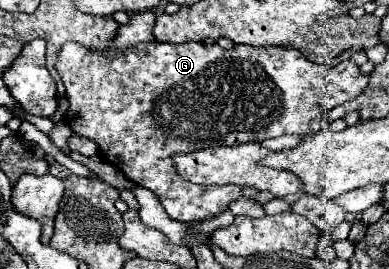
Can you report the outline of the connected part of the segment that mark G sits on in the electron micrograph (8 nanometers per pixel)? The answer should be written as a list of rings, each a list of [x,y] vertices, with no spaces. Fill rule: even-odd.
[[[67,42],[57,52],[55,68],[67,88],[67,100],[71,104],[67,120],[71,130],[79,136],[91,138],[99,146],[103,160],[117,166],[131,182],[151,190],[163,204],[165,212],[179,222],[207,220],[225,212],[229,204],[241,196],[241,188],[231,184],[199,186],[185,182],[177,176],[171,154],[193,152],[219,144],[233,146],[243,142],[259,142],[283,134],[315,134],[321,130],[327,110],[357,98],[369,82],[369,76],[363,74],[351,60],[341,62],[335,68],[325,68],[309,62],[295,48],[247,44],[237,44],[233,50],[223,50],[217,44],[209,46],[201,42],[143,42],[123,54],[117,54],[115,58],[105,58],[101,52]]]

